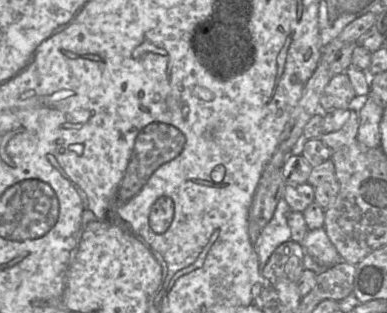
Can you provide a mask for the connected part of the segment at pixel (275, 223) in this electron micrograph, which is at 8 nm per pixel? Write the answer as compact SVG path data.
M284 198L277 204L271 220L266 223L255 244L255 250L259 256L260 272L266 265L273 251L282 243L291 239L291 230L288 225L289 205Z

